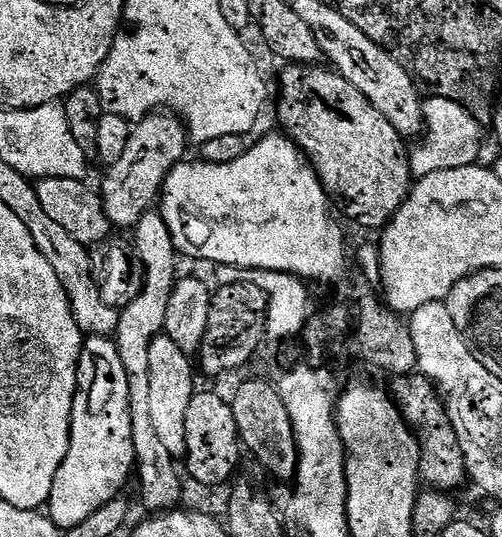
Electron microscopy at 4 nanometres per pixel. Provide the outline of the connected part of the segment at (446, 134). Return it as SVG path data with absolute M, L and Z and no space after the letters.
M427 96L422 102L422 120L424 122L424 133L426 129L426 141L419 143L415 149L409 150L410 171L415 178L427 177L436 171L452 171L456 167L468 167L479 160L478 152L482 149L483 126L460 103L452 103L443 97Z

